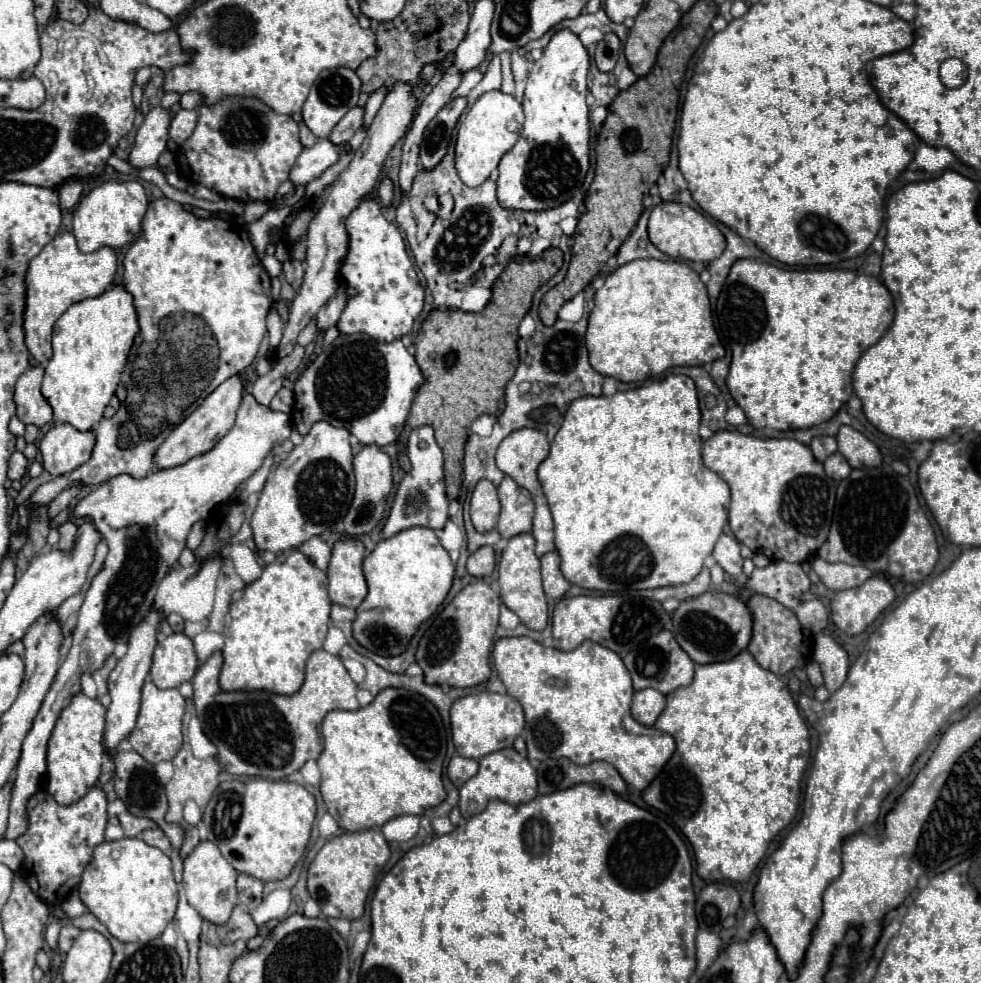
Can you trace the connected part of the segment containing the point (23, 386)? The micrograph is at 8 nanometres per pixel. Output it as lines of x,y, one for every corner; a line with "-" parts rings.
29,367
15,385
15,403
17,403
17,417
23,423
33,423
37,427
49,423
53,419
53,409
49,401
41,393
43,381
43,367

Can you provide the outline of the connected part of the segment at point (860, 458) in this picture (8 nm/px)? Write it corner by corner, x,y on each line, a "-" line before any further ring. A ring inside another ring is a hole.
843,425
837,433
837,445
839,453
849,461
853,469
861,467
879,467
881,465
881,453
875,443
871,443
863,433
857,429

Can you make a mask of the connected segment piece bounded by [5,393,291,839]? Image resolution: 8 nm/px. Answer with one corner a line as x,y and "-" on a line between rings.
245,393
241,407
237,411
237,421
235,421
233,429
211,451
197,455
183,465
169,467
169,469
157,469
143,479
135,479
131,475
117,475
111,481
95,487
87,497
83,497
79,501
79,505
75,507
75,517
91,519
95,523
95,527
99,529
99,533
107,541
109,553
105,557
103,569
91,579
91,585
85,593
85,601
79,609
77,625
73,629
71,649
69,649
65,661
61,663
57,677
55,677
55,683
51,685
51,689
49,689
49,693
47,693
47,697
41,705
41,713
35,717
33,727
23,741
21,759
19,759
19,765
17,765
17,771
15,771
15,781
13,781
13,799
11,799
11,809
9,809
9,825
7,825
7,833
5,833
7,839
17,839
17,835
21,835
27,827
25,803
41,787
41,781
45,779
45,773
47,773
47,763
45,763
47,761
47,743
49,743
53,727
59,719
61,707
65,707
71,701
71,697
81,691
81,679
79,677
85,675
85,673
93,675
97,669
103,667
103,663
113,653
117,643
127,643
131,629
141,621
141,617
147,613
149,605
153,603
153,597
157,593
159,583
173,569
181,551
185,549
185,541
187,541
187,533
189,533
191,525
195,521
207,519
209,511
213,507
225,503
231,497
231,493
237,489
237,485
243,483
245,479
249,479
261,467
263,459
269,455
273,445
277,441
289,439
289,435
291,435
291,419
289,419
287,413
277,413
277,411
271,411
267,407
261,407
249,393

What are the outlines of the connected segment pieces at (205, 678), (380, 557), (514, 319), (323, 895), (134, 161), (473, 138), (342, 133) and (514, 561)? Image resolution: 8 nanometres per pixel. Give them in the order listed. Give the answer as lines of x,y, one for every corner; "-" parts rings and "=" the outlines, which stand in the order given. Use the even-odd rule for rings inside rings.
323,649
313,651
311,657
307,659
305,667
305,683
295,695
275,695
267,691
233,691
225,693
219,691
219,671
221,671
223,657
221,653
213,653
205,663
197,667
197,673
193,677
193,703
197,709
197,717
201,721
201,727
205,735
215,743
219,749
219,763
225,767
225,771
235,773
235,775
261,775
265,779
283,779
303,767
305,761
317,759
323,751
323,739
319,735
319,727
323,717
333,711
333,709
359,709
361,705
357,703
357,691
363,689
363,681
367,677
367,669
359,659
353,657
341,657
341,651
338,655
331,655
=
411,527
377,543
373,553
363,561
363,573
369,593
357,607
353,637
361,647
381,657
395,657
405,653
419,625
445,601
453,583
455,565
433,529
=
555,247
543,251
535,259
515,257
507,265
507,269
501,273
501,277
493,283
493,297
481,313
465,313
459,309
449,309
449,311
435,309
421,325
421,331
419,331
417,341
415,341
415,359
425,375
425,383
415,395
413,407
409,411
409,419
405,421
403,439
409,435
411,429
421,427
421,425
431,425
435,429
435,439
445,455
447,467
453,469
453,473
445,473
445,485
447,485
449,499
455,499
459,495
459,489
461,489
461,473
459,471
461,471
461,461
463,461
463,445
469,437
471,423
481,415
499,415
505,407
505,385
513,377
517,363
519,363
517,327
531,307
533,293
543,283
547,283
561,269
561,265
563,265
563,253
561,253
561,249
555,249
=
365,829
357,833
337,835
323,845
313,863
309,865
307,889
319,903
325,917
359,919
365,911
365,901
377,881
379,871
389,861
389,845
379,829
=
155,107
145,115
143,125
135,135
135,145
129,153
129,165
155,167
159,153
165,151
169,139
169,111
=
489,91
489,95
481,95
481,99
477,99
477,103
461,119
459,129
453,131
447,150
453,147
453,165
467,187
479,187
491,175
491,171
497,169
499,159
517,143
521,125
523,109
521,103
511,95
505,95
501,91
=
353,107
335,127
333,127
333,131
329,133
329,141
331,143
335,143
335,145
343,145
343,143
347,143
353,135
355,135
355,131
361,127
361,123
363,123
363,109
361,107
=
521,533
509,539
509,545
505,547
499,561
499,585
501,585
503,603
513,613
519,615
523,625
535,631
545,629
549,621
549,609
547,609
543,585
541,585
541,563
539,563
539,557
535,555
535,539
531,533

